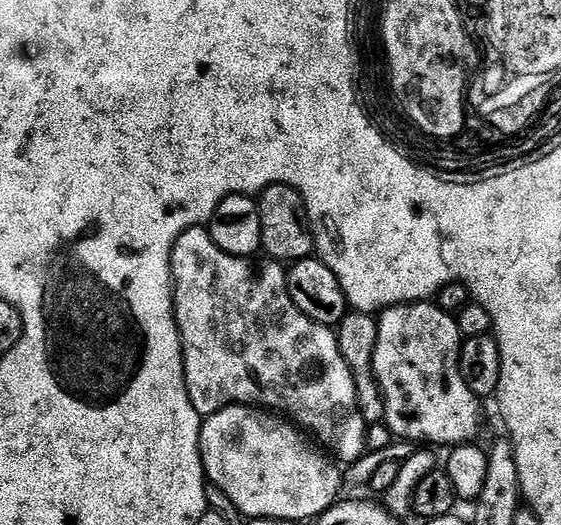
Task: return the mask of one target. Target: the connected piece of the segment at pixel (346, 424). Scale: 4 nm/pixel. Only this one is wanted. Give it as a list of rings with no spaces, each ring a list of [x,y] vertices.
[[[204,226],[190,228],[176,241],[176,247],[172,249],[172,284],[176,304],[176,327],[180,329],[180,343],[184,349],[184,379],[186,380],[186,392],[190,396],[190,404],[194,404],[194,408],[202,416],[218,413],[219,410],[233,404],[267,408],[269,411],[279,412],[290,419],[297,427],[310,433],[319,443],[326,442],[328,447],[335,450],[337,454],[335,454],[335,457],[339,463],[346,466],[352,465],[367,453],[370,424],[361,412],[356,378],[338,348],[336,330],[331,326],[318,324],[314,320],[310,320],[310,316],[303,314],[298,308],[298,304],[294,304],[294,300],[290,300],[287,269],[275,260],[268,260],[265,263],[265,266],[260,266],[255,270],[249,259],[235,258],[226,252],[222,252],[222,248],[218,248],[214,244],[211,233]]]

